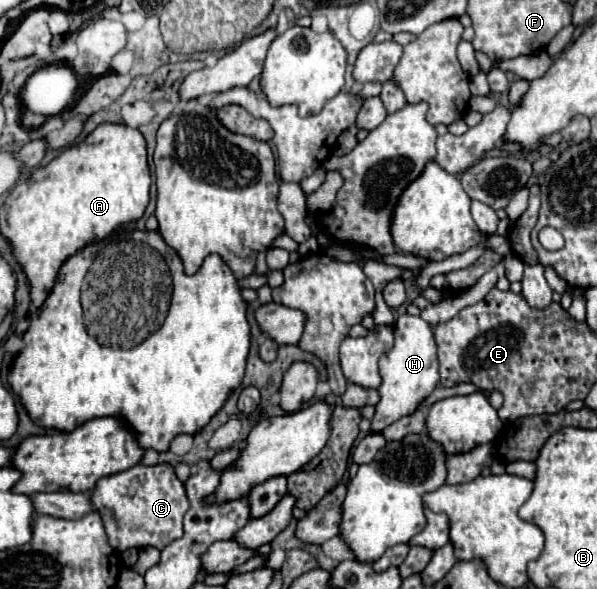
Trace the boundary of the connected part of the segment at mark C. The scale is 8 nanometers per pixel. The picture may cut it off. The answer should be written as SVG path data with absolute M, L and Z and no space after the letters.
M137 464L125 472L101 478L91 492L91 504L103 520L109 546L115 550L141 550L147 546L163 550L183 536L183 516L189 510L185 486L169 464Z

